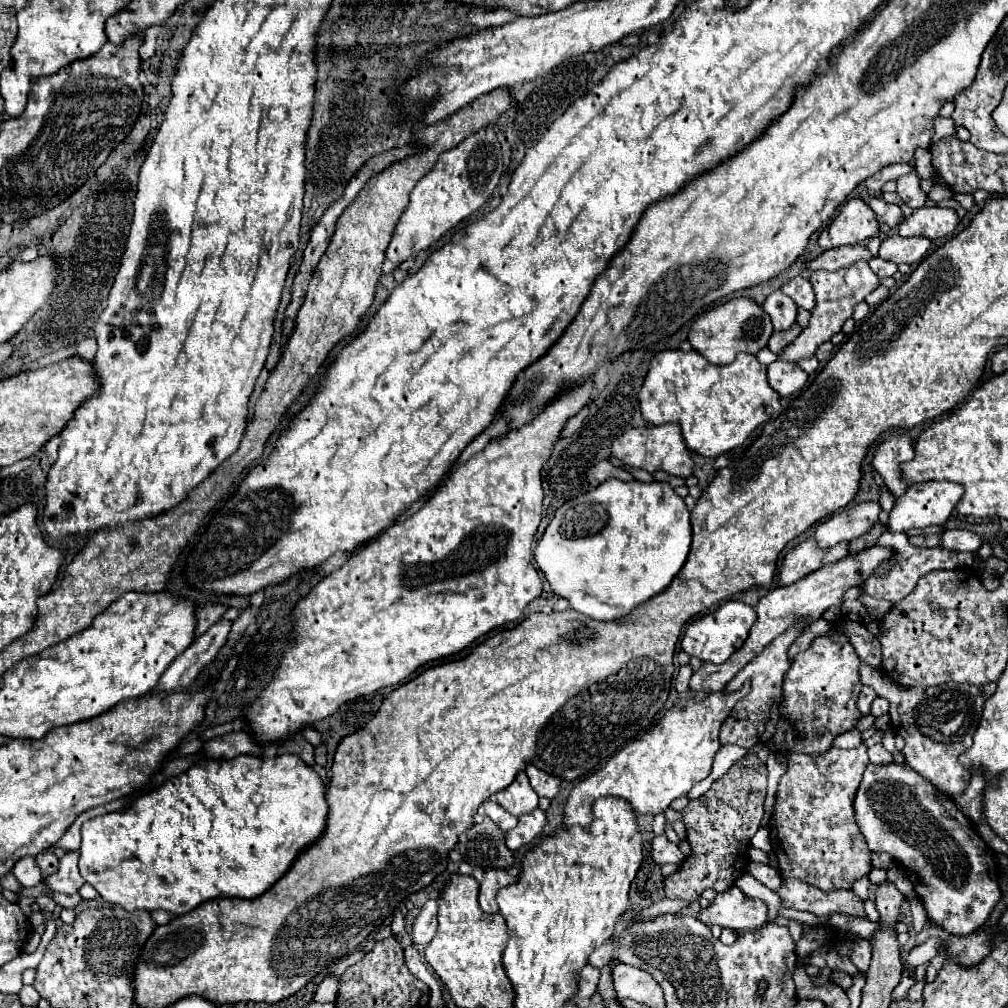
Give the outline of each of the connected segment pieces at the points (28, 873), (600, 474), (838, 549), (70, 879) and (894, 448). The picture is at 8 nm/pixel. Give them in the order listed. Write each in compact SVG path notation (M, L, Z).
M22 857L22 859L14 865L12 873L16 875L16 879L18 879L24 887L34 887L34 885L38 885L38 883L42 881L40 869L38 869L34 857Z
M600 461L600 463L596 463L594 467L588 469L586 475L588 475L588 483L590 483L592 487L598 487L600 483L604 483L604 481L610 479L610 477L616 477L616 479L620 479L620 481L632 481L632 473L630 473L630 471L620 469L620 467L614 467L610 461Z
M814 537L804 539L792 551L788 551L784 565L782 565L782 573L780 573L780 585L792 585L794 581L820 569L822 565L834 563L846 555L848 555L848 543L822 549L816 545Z
M70 851L60 859L60 869L58 873L50 875L44 881L52 893L66 893L66 895L74 895L80 891L80 887L84 885L84 879L78 871L78 853Z
M902 431L890 433L878 447L874 455L874 469L880 473L886 489L892 493L892 497L900 497L902 491L906 493L908 483L902 479L900 463L914 459L914 449L910 443L910 435Z

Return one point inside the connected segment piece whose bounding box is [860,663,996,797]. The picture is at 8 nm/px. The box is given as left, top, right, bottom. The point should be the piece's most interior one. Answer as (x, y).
(937, 725)

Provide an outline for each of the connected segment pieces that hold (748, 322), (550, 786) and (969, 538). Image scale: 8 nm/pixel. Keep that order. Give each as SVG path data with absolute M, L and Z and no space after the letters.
M738 297L714 305L704 315L700 315L698 321L694 321L688 331L688 343L692 345L694 351L702 353L710 363L728 365L734 361L738 353L758 353L760 349L764 349L770 335L772 323L770 317L764 313L764 309L756 305L752 299Z
M528 765L528 767L526 767L526 775L528 775L528 779L530 779L532 789L534 789L540 797L552 799L552 797L558 793L558 789L560 789L560 779L558 779L558 777L548 775L546 771L540 771L540 769L536 769L534 765Z
M954 529L954 531L944 531L942 535L942 547L952 549L952 551L978 551L982 545L982 537L972 533L972 531L964 531L964 529Z

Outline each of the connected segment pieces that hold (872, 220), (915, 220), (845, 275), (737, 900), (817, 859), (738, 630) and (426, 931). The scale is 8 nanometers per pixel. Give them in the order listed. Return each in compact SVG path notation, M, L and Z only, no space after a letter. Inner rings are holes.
M848 199L832 223L818 235L822 249L858 245L878 233L878 219L862 199Z
M922 207L898 225L898 235L902 237L926 237L930 241L950 235L958 225L958 215L954 209L942 207Z
M856 261L854 265L848 265L846 269L838 269L838 271L834 271L834 273L832 273L832 271L812 273L812 275L810 275L810 283L812 283L814 293L816 293L816 307L812 309L812 319L810 319L808 327L802 329L800 337L798 337L794 343L790 343L790 345L782 351L780 359L784 359L784 361L796 363L798 359L812 357L814 351L816 351L824 341L830 341L830 337L836 335L836 333L842 329L844 321L852 315L854 307L856 307L860 301L864 301L864 297L866 297L868 293L872 293L872 291L880 285L880 279L878 279L878 275L870 269L868 261Z
M726 893L722 895L726 903L720 903L720 895L712 901L708 909L702 909L698 919L706 925L722 925L736 931L750 931L760 927L766 915L766 903L760 899L744 897L742 893ZM740 895L740 897L734 897Z
M866 745L854 749L828 749L822 757L806 757L804 753L792 753L788 757L788 771L778 785L778 801L770 819L770 841L782 867L782 879L798 877L824 891L852 889L852 883L870 873L870 849L854 821L854 793L862 781L862 773L868 767Z
M726 601L718 609L704 615L696 615L686 623L686 633L682 637L682 649L690 657L698 657L708 663L724 663L732 653L736 653L746 641L752 625L756 621L756 611L740 601Z
M436 899L426 901L426 905L422 907L422 911L416 917L414 927L412 927L414 945L426 945L432 941L432 937L436 933L436 911L438 911L438 901Z

